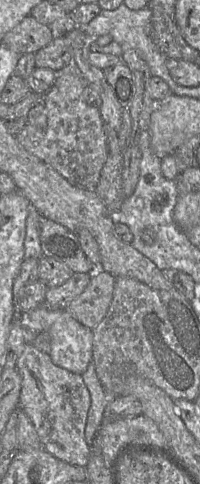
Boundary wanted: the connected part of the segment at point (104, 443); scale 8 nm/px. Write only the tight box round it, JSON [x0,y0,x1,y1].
[91,414,169,468]

